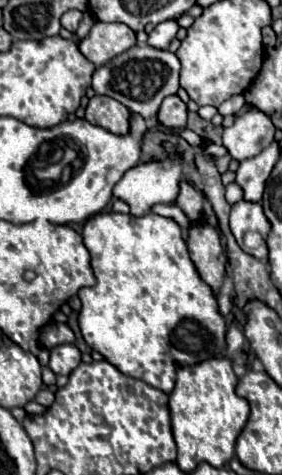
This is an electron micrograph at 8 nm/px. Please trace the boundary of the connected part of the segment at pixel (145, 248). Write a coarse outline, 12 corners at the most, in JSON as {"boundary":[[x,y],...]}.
{"boundary":[[97,214],[85,342],[169,394],[227,356],[175,220]]}

